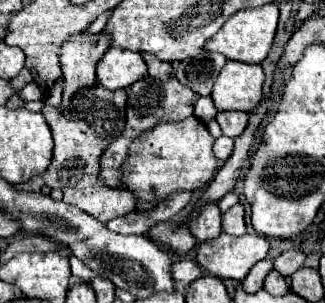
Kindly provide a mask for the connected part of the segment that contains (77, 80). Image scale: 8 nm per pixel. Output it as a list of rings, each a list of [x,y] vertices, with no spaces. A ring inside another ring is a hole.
[[[107,30],[99,34],[91,32],[77,32],[61,44],[59,62],[63,70],[63,108],[69,114],[69,100],[79,88],[87,88],[95,84],[95,66],[103,52],[111,46],[111,36]]]

